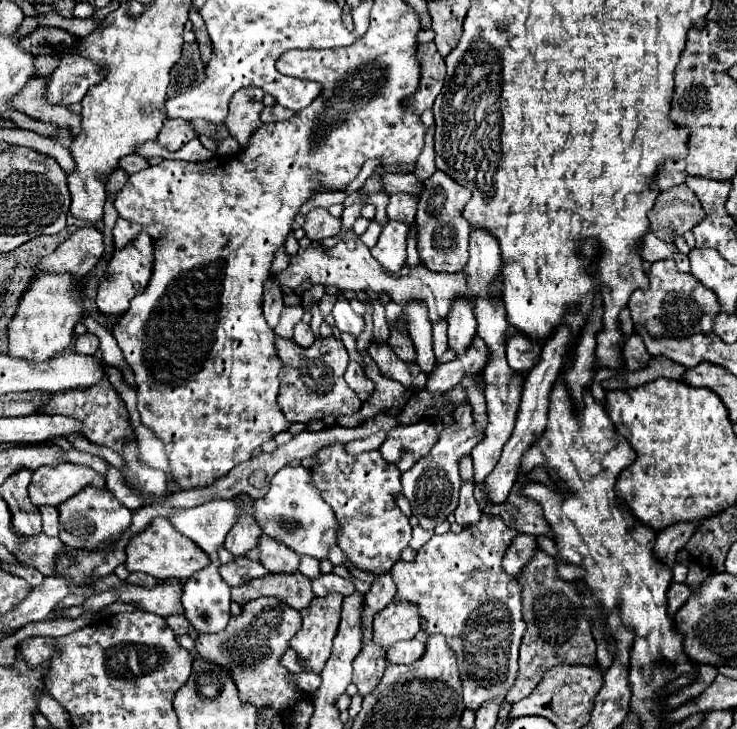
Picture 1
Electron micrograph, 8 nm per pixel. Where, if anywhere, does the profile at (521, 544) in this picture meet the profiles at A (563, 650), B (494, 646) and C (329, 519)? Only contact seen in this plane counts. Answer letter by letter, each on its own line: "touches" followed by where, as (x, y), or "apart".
A: touches (529, 561)
B: touches (505, 556)
C: apart

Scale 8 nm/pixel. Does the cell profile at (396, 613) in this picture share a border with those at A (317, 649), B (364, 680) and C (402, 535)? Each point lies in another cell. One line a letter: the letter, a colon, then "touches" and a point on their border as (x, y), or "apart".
A: apart
B: touches (378, 643)
C: apart

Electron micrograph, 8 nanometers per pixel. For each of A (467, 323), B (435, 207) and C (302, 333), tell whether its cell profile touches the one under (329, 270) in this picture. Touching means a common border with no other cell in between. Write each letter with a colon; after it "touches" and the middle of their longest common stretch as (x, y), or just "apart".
A: touches (453, 302)
B: touches (439, 271)
C: apart

